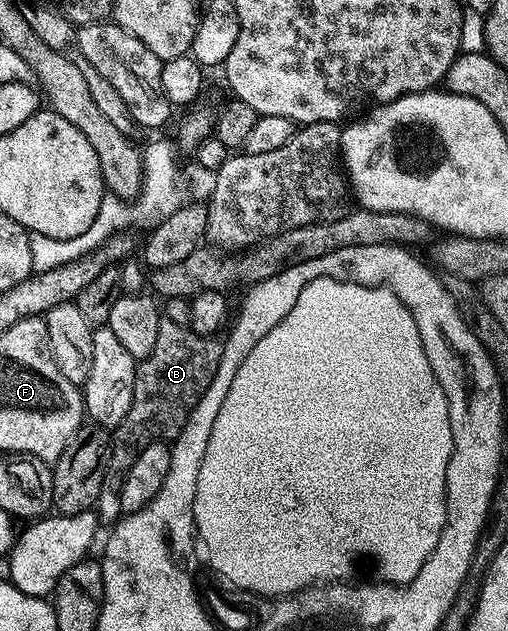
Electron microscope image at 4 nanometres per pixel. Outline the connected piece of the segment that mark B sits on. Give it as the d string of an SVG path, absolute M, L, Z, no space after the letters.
M162 319L159 323L155 351L143 358L137 367L131 411L127 411L127 419L123 419L123 423L111 433L108 472L95 506L95 512L102 522L113 523L122 516L119 479L125 476L131 463L135 463L139 450L153 441L171 443L179 431L183 431L187 415L191 415L195 403L199 403L219 367L222 342L217 339L213 335L197 333L188 324L168 319Z

